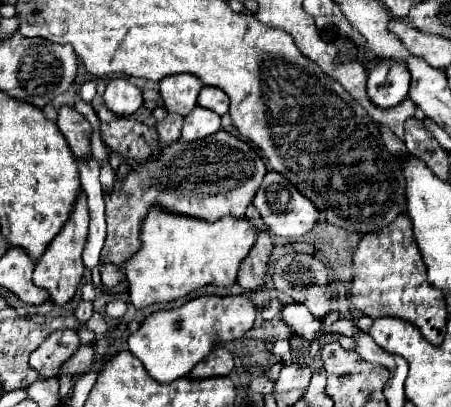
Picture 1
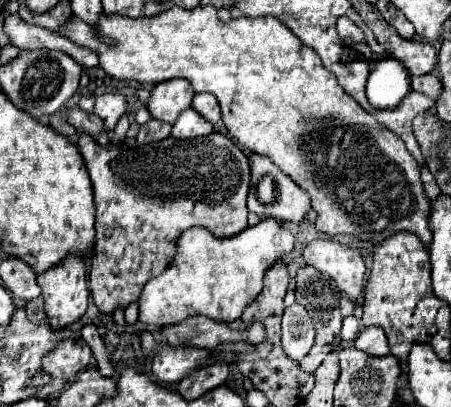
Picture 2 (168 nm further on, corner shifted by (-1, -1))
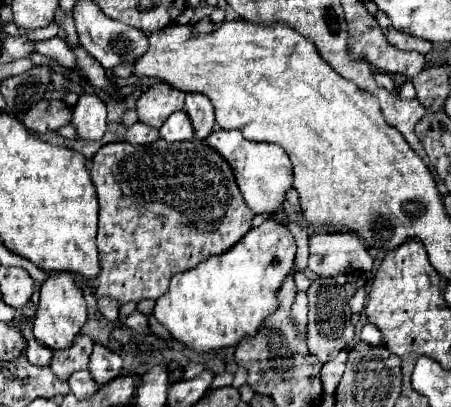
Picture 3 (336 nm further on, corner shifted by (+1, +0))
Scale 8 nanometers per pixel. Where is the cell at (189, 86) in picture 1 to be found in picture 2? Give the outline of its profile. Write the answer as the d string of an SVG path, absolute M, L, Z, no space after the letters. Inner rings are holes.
M186 79L162 81L154 87L148 103L148 111L154 119L174 123L178 115L192 105L194 89Z

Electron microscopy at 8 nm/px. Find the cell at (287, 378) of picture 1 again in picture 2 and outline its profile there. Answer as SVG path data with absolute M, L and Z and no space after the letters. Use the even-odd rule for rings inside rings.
M300 267L296 271L296 303L304 305L314 321L316 327L316 343L310 349L310 353L300 361L300 369L306 373L314 373L320 363L324 361L324 357L334 351L334 347L340 343L340 325L342 325L342 315L338 309L338 301L340 301L340 291L334 285L334 281L330 281L330 277L326 277L324 273L320 273L314 267Z

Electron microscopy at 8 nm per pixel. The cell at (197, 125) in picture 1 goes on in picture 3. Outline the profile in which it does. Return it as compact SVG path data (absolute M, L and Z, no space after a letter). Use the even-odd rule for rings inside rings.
M176 110L174 114L170 114L168 120L160 128L160 138L168 140L168 142L192 140L194 132L192 132L192 124L188 120L188 114L184 110Z

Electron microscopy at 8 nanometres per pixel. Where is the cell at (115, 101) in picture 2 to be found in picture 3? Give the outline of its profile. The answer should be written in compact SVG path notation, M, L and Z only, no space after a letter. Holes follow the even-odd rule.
M82 94L72 112L76 138L100 140L106 132L106 104L94 94Z

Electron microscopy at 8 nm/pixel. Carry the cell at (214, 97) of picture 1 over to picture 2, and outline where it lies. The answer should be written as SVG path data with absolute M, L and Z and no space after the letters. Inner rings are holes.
M196 93L194 101L192 101L192 109L196 109L210 123L220 121L220 105L218 105L218 99L214 95L210 95L210 93Z

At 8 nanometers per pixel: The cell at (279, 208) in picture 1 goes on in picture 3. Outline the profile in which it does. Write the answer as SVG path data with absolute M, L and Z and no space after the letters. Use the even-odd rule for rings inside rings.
M218 130L204 138L204 144L216 150L232 168L240 194L244 196L246 204L256 212L276 212L284 204L284 194L292 186L292 164L288 154L276 144L264 142L250 142L236 130Z

